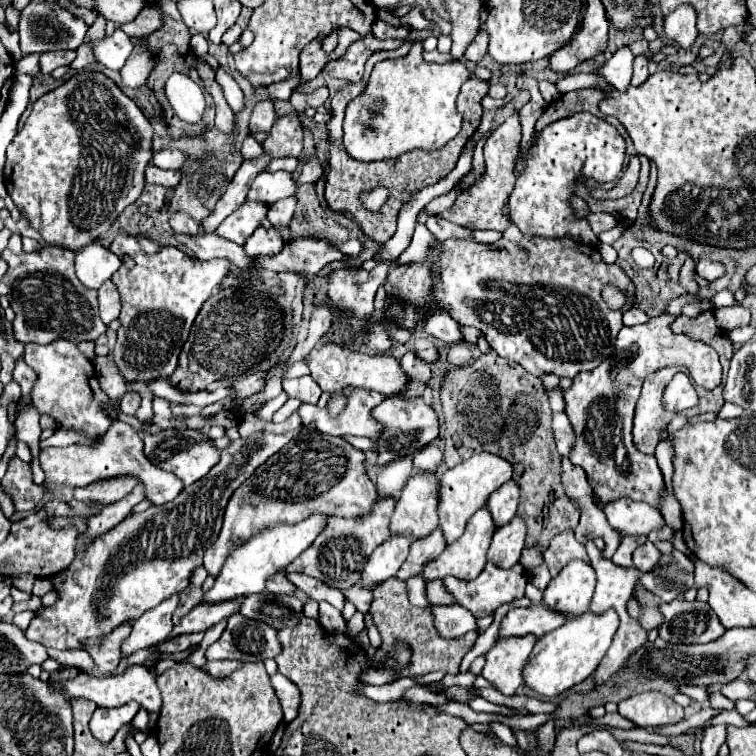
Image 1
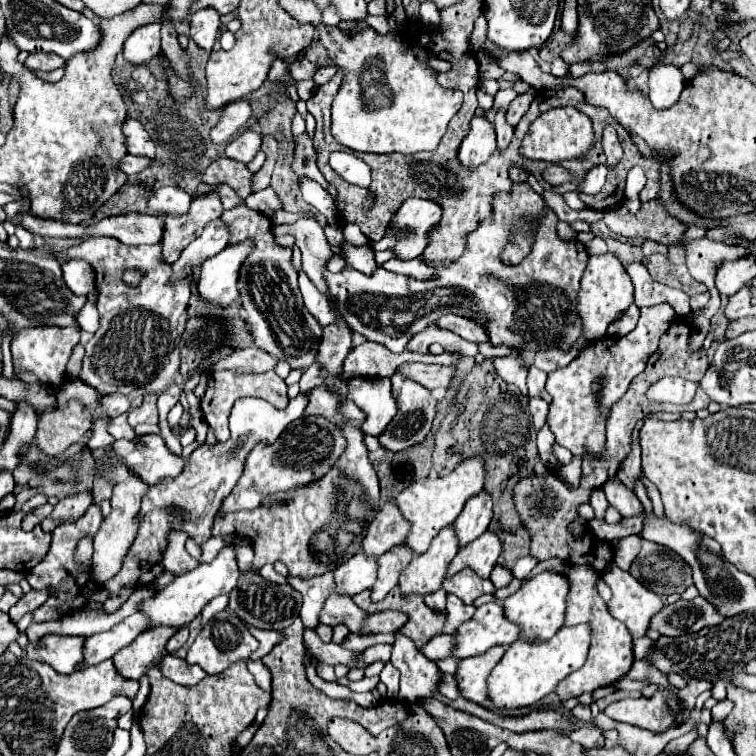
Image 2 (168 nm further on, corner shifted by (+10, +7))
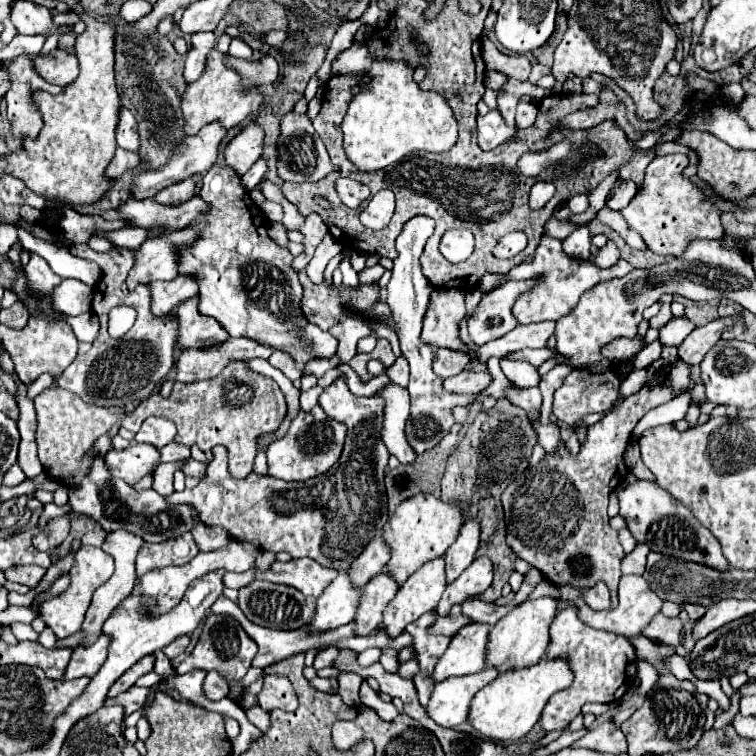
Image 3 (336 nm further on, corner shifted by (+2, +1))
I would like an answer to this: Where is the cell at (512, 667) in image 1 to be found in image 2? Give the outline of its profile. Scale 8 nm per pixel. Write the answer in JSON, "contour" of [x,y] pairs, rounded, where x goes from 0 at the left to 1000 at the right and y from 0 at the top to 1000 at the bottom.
{"contour":[[[653,854],[643,865],[630,868],[630,870],[614,870],[606,878],[603,905],[606,905],[606,913],[614,926],[622,926],[622,929],[630,929],[640,937],[648,937],[646,931],[640,931],[646,926],[643,897],[648,892],[648,886],[661,876],[664,865],[667,865],[667,857]]]}

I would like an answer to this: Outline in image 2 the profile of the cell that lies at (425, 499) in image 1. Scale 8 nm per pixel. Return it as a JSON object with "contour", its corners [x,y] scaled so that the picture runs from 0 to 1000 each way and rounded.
{"contour":[[[513,664],[500,675],[495,690],[489,693],[484,712],[479,717],[479,730],[484,735],[505,735],[519,722],[534,717],[540,701],[542,693],[526,677],[524,664]]]}

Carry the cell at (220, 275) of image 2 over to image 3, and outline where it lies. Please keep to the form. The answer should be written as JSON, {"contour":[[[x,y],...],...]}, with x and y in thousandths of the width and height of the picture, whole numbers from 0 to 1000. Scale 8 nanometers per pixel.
{"contour":[[[254,392],[230,410],[238,426],[238,460],[272,460],[302,450],[302,439],[288,423],[265,415],[262,397],[265,392]]]}

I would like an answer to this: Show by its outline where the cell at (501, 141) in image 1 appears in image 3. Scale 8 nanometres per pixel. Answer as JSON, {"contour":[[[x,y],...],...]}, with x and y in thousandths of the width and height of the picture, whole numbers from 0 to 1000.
{"contour":[[[688,135],[683,143],[683,169],[685,172],[701,169],[709,159],[709,148],[712,148],[712,140],[706,140],[701,135]]]}

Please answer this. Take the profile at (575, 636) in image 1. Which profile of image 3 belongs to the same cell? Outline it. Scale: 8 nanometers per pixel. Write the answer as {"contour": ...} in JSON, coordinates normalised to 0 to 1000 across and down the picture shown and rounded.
{"contour":[[[717,870],[712,878],[701,884],[680,884],[664,889],[656,899],[643,905],[632,921],[627,921],[627,931],[622,937],[622,958],[627,960],[630,971],[646,979],[656,979],[664,984],[677,984],[688,979],[704,960],[714,952],[717,937],[728,926],[730,918],[749,913],[759,899],[759,889],[749,870],[725,873]]]}

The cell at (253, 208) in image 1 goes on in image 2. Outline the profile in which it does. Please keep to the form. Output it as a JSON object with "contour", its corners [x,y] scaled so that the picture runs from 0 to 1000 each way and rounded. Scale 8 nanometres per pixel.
{"contour":[[[286,288],[283,294],[278,294],[270,302],[270,307],[254,323],[249,323],[241,331],[238,341],[228,349],[230,365],[233,368],[243,368],[251,360],[257,360],[257,354],[262,354],[270,344],[286,339],[291,331],[299,328],[302,312],[304,312],[304,307],[302,307],[299,296],[291,288]]]}

